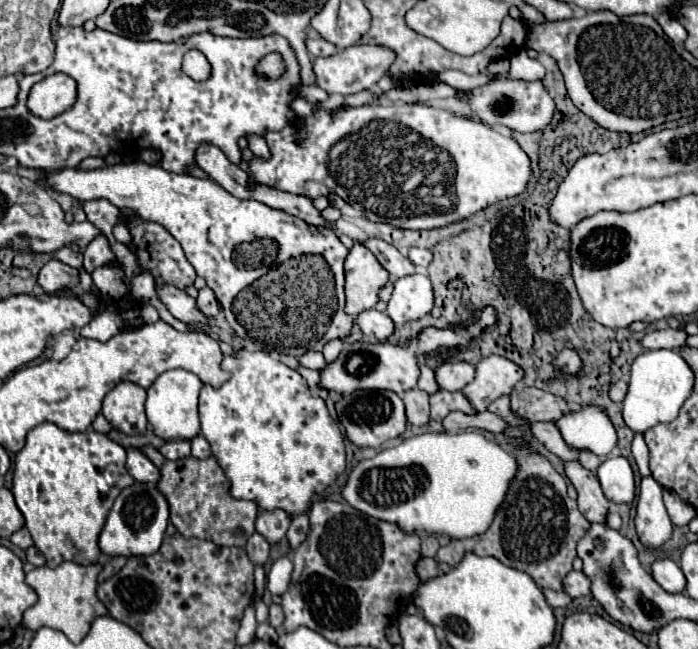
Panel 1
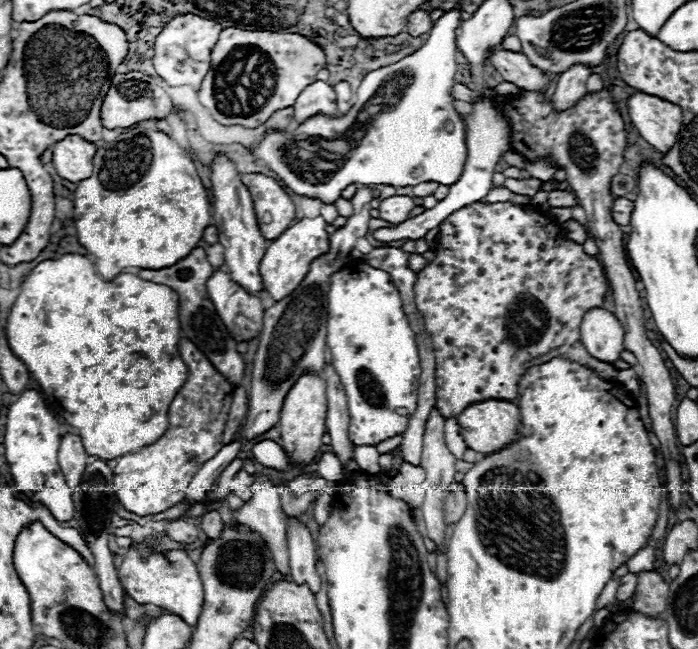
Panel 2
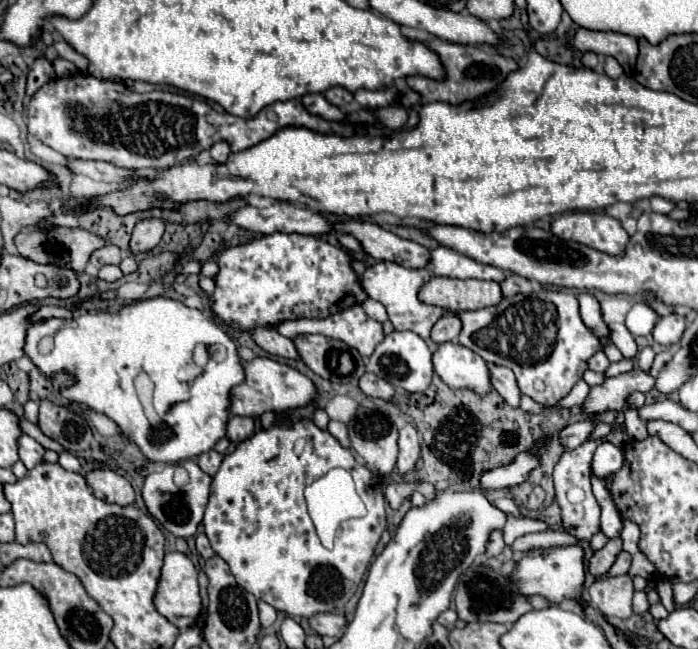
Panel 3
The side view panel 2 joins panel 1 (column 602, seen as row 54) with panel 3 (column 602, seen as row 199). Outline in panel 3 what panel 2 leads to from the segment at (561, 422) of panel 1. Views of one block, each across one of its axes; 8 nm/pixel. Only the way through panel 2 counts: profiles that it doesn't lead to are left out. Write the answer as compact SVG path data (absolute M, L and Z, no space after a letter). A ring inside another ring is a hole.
M584 292L578 296L578 302L580 302L580 316L584 320L584 324L598 336L598 338L608 338L610 336L610 328L608 324L602 320L602 310L600 310L600 302Z

